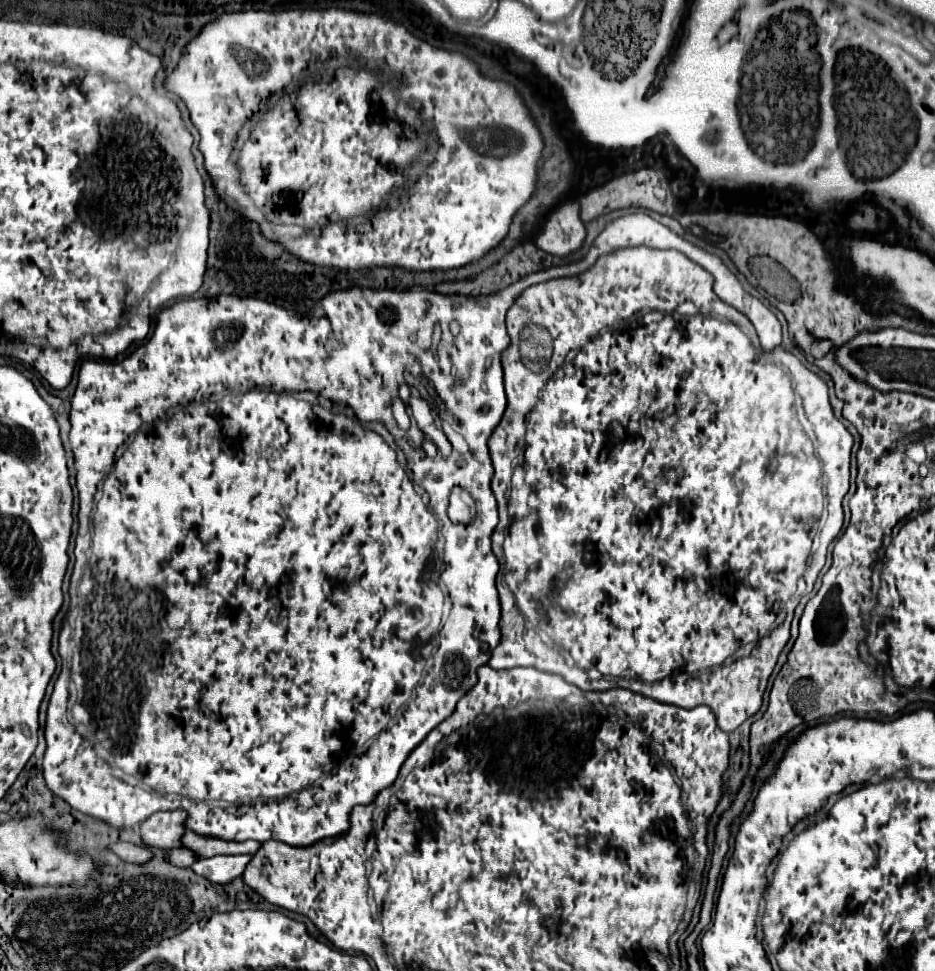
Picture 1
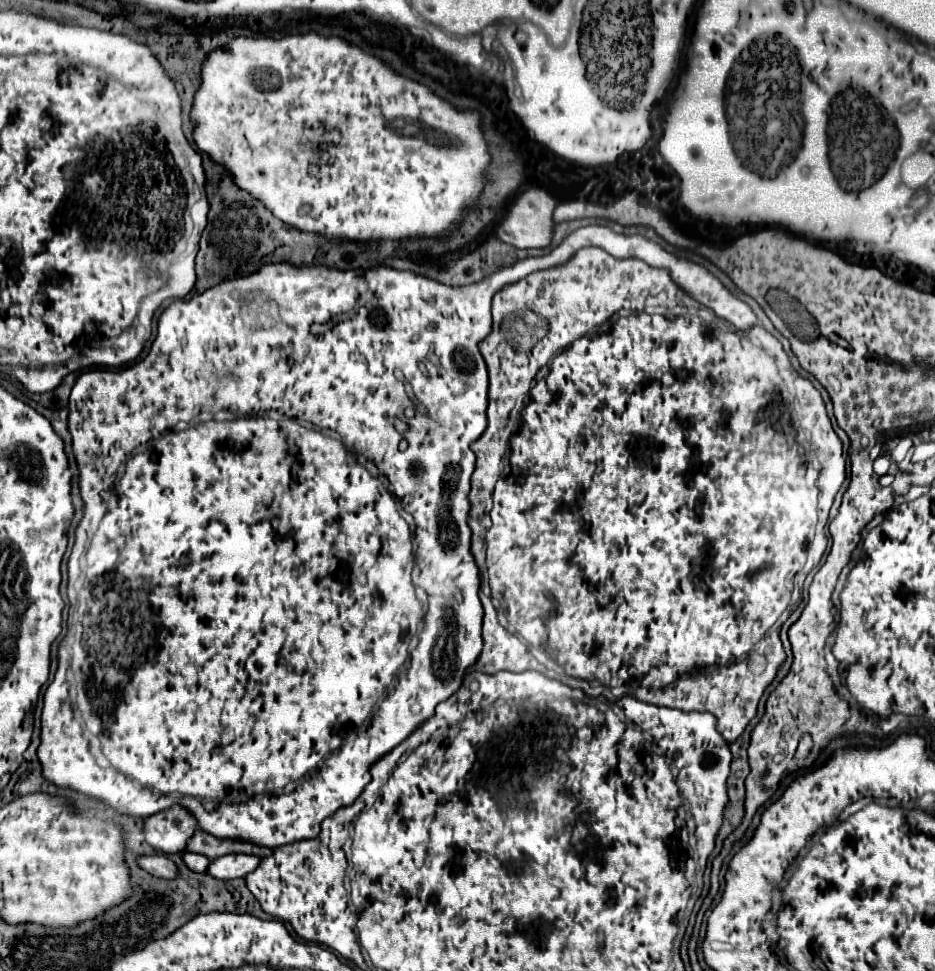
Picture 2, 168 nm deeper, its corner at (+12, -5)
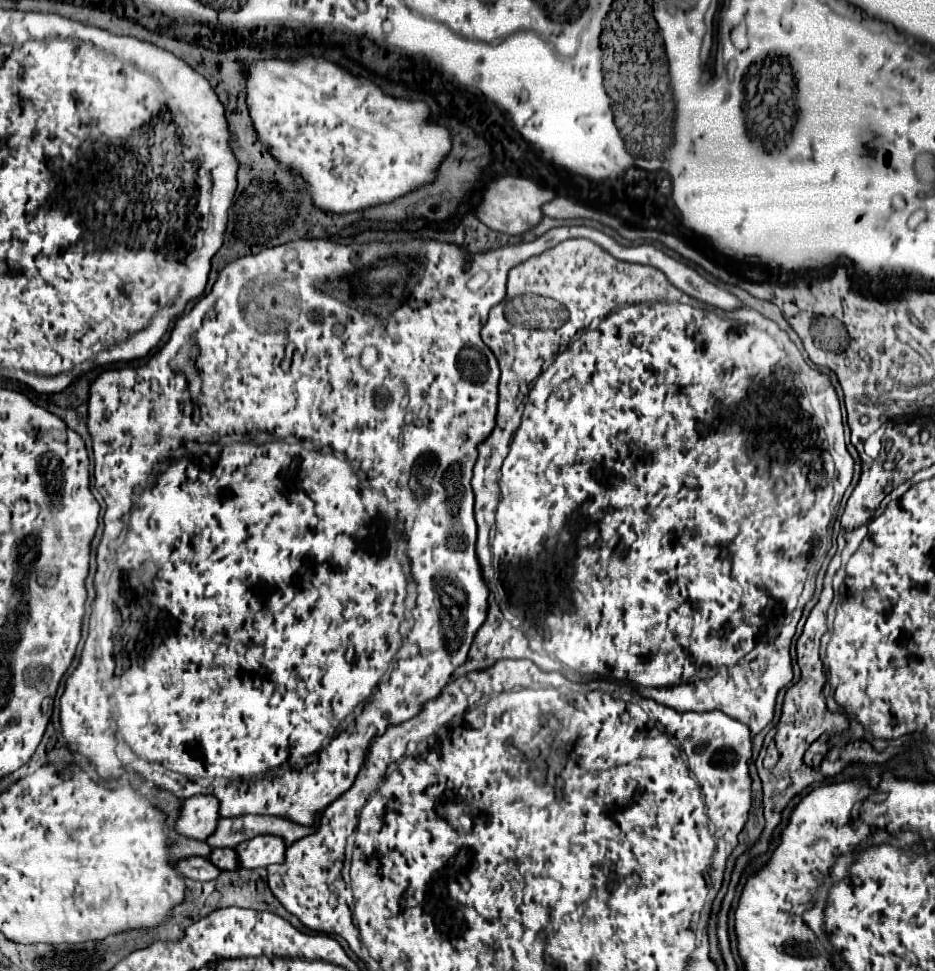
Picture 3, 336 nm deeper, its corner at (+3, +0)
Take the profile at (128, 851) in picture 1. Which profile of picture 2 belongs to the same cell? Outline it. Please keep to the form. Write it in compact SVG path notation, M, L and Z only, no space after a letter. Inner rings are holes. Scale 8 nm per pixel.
M140 856L138 866L144 868L146 872L150 872L152 876L158 876L158 878L172 880L178 876L176 864L172 860L168 860L166 856Z

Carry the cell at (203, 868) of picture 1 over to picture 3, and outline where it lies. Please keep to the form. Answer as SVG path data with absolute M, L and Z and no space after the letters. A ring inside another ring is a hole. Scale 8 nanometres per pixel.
M261 835L243 841L241 845L235 847L235 851L241 869L257 869L257 867L267 867L271 863L283 863L285 843L281 841L281 837Z

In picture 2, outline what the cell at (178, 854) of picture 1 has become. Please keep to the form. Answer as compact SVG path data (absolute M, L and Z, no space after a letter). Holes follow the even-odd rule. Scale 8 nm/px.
M184 852L182 854L186 866L192 870L192 872L206 872L208 866L210 866L210 860L202 854L194 854L194 852Z

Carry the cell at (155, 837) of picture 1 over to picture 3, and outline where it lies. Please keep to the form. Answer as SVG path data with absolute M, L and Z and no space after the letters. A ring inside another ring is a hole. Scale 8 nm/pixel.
M195 795L181 803L179 815L175 819L175 831L193 839L207 839L219 819L219 803L211 795Z

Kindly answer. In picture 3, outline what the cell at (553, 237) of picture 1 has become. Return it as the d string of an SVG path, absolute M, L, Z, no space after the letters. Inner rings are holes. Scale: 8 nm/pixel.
M505 175L487 185L487 189L483 193L483 201L481 201L479 209L475 211L475 215L493 231L501 231L507 235L523 235L539 225L539 221L543 219L541 207L547 201L553 201L553 197L555 197L553 191L539 187L531 179Z

